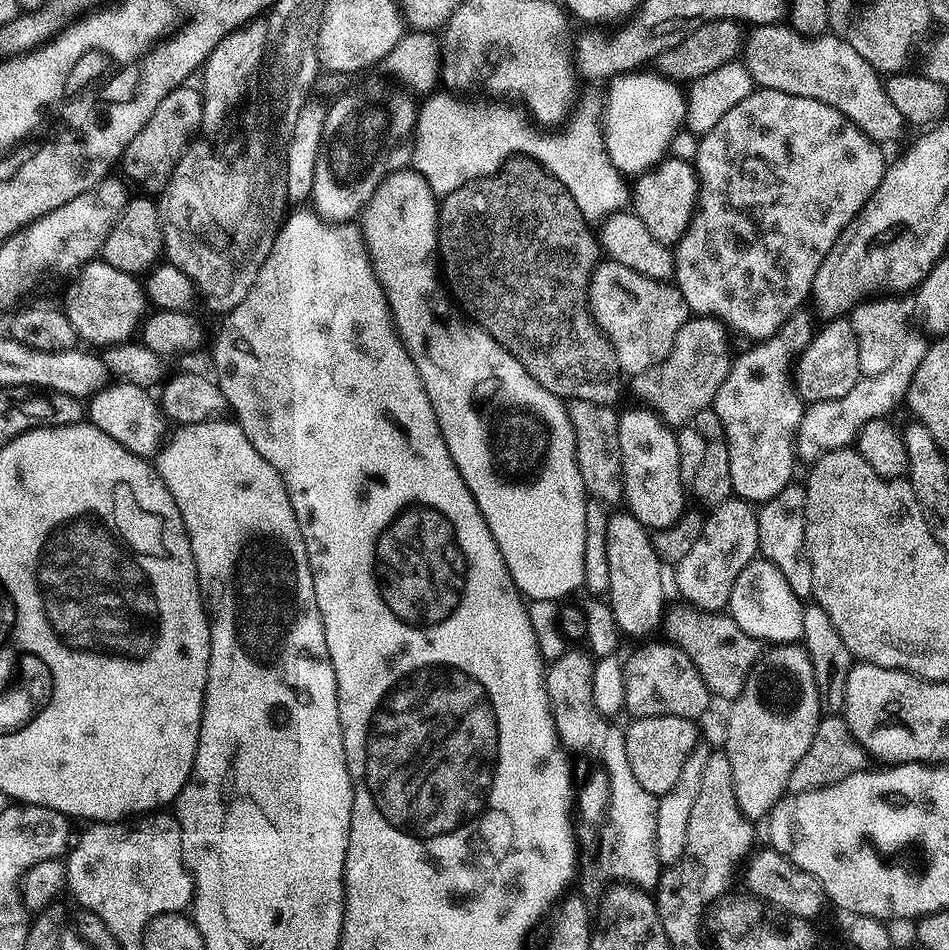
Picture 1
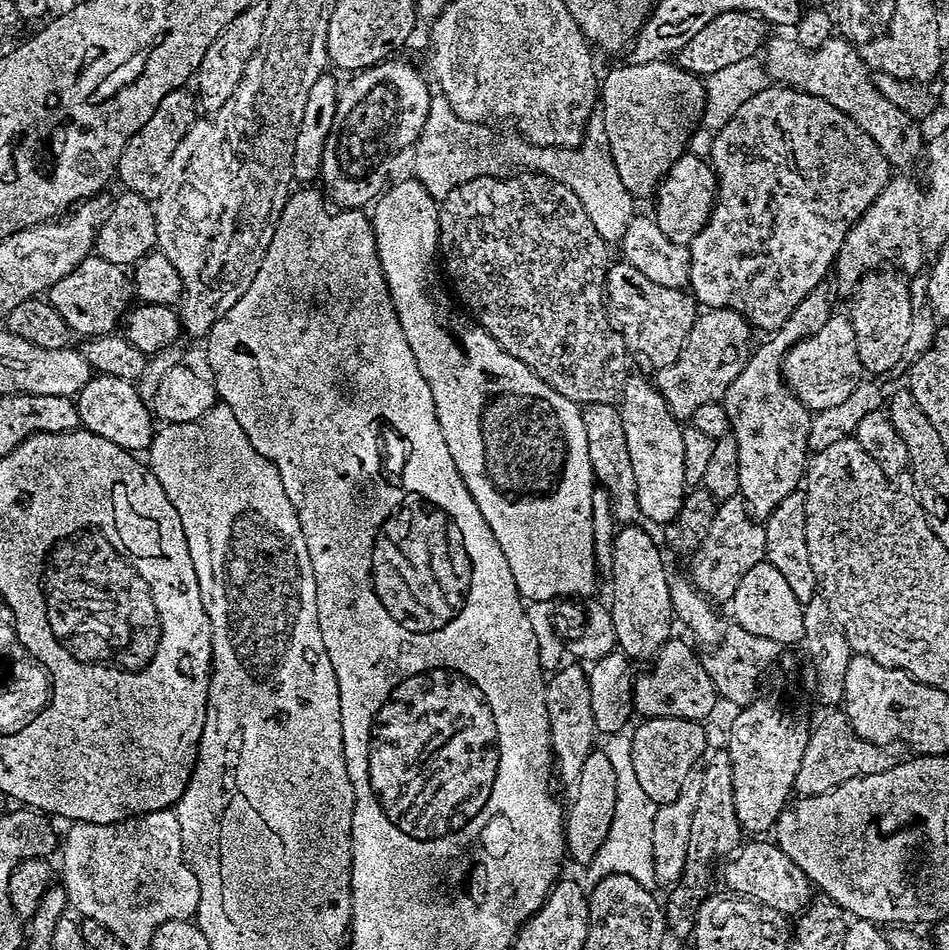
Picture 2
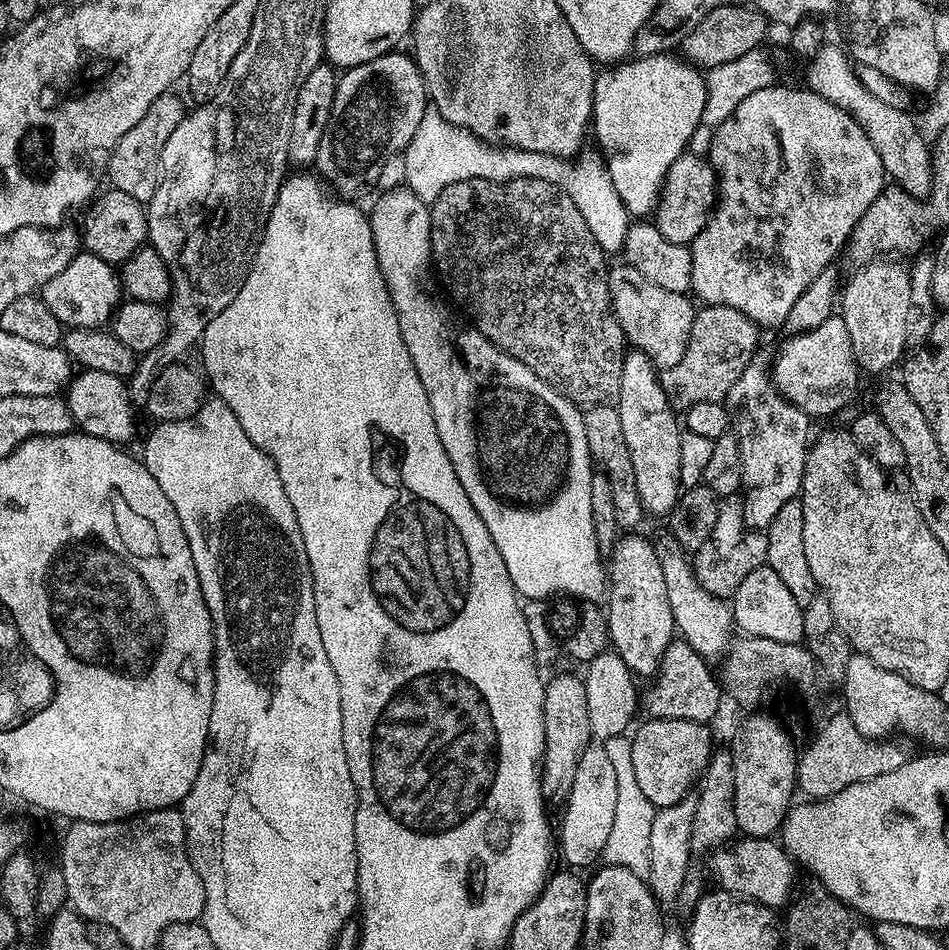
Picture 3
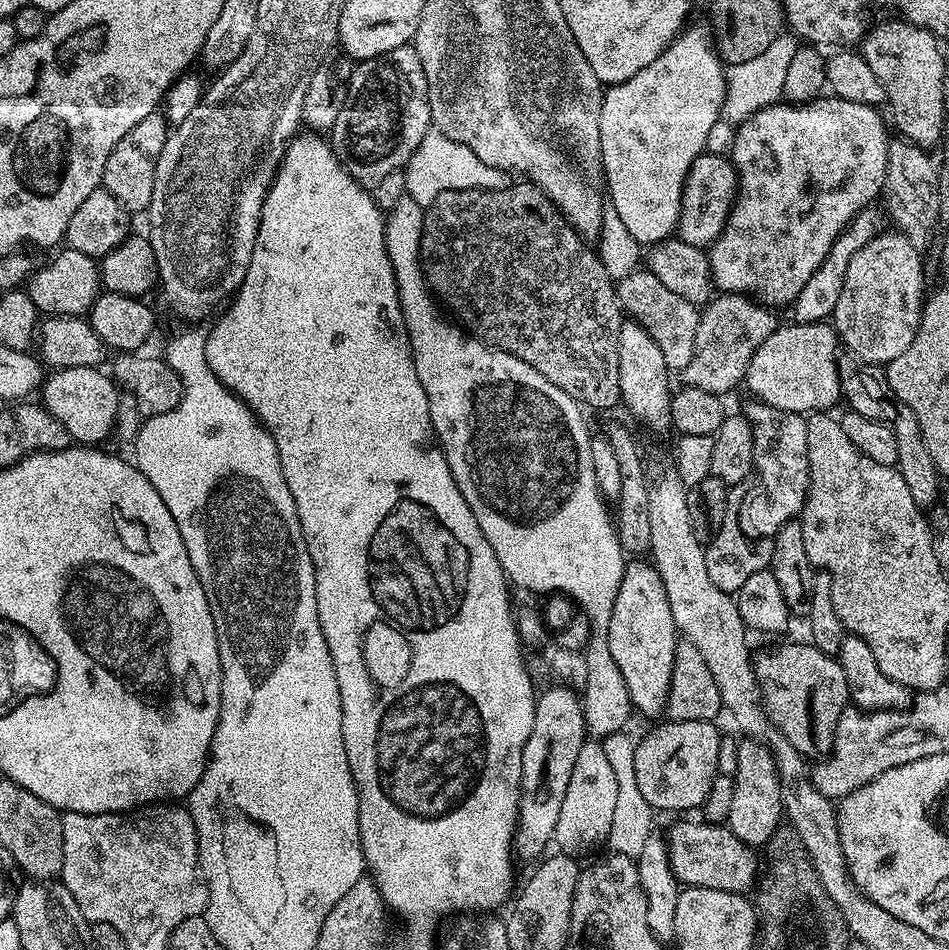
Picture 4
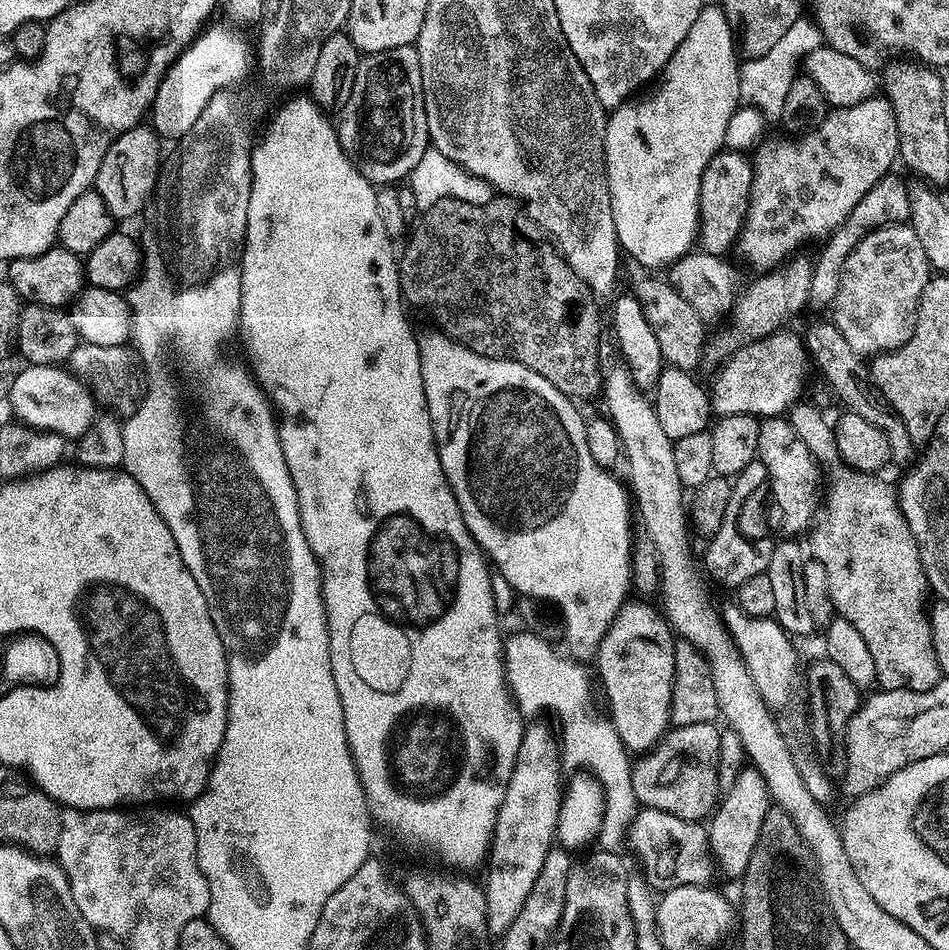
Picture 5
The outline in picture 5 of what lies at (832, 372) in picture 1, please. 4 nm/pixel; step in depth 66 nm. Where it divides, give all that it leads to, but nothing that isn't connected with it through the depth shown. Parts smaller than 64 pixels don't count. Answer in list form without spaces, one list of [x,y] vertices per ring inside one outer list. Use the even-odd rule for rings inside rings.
[[[788,331],[772,332],[760,340],[735,349],[728,357],[719,369],[721,372],[716,381],[710,384],[712,410],[717,417],[734,414],[757,418],[778,416],[803,397],[800,395],[804,392],[810,355],[805,341]]]

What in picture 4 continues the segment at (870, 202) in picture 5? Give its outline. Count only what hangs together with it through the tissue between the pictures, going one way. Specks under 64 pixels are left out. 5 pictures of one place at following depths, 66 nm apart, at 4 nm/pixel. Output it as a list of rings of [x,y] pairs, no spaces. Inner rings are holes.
[[[876,207],[863,208],[845,226],[840,237],[834,242],[834,246],[830,246],[830,254],[826,254],[826,258],[822,258],[822,266],[818,266],[818,270],[814,270],[814,274],[810,274],[806,286],[802,286],[798,298],[790,305],[790,311],[796,315],[793,316],[795,323],[823,324],[831,317],[834,306],[838,306],[838,297],[842,294],[842,285],[846,282],[846,269],[849,268],[854,254],[858,254],[858,250],[862,250],[862,246],[866,246],[866,242],[870,242],[879,235],[885,227],[883,225],[884,212]]]

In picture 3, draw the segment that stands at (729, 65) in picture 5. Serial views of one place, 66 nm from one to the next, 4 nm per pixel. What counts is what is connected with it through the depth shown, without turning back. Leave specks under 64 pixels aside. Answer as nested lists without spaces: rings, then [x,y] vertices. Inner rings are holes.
[[[657,54],[632,58],[613,70],[601,71],[596,77],[592,103],[592,124],[597,140],[595,143],[603,153],[609,176],[613,180],[613,190],[617,192],[632,218],[647,217],[644,215],[651,208],[653,211],[657,207],[668,171],[674,166],[676,159],[685,155],[691,136],[704,119],[708,97],[705,77],[687,59],[677,56]]]

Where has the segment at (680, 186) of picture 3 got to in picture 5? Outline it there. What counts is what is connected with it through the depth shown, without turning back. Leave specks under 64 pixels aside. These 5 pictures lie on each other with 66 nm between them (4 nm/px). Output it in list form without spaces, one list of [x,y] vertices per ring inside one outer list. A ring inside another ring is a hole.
[[[721,150],[705,166],[700,183],[699,251],[723,257],[727,248],[737,241],[752,189],[752,161],[743,151]]]

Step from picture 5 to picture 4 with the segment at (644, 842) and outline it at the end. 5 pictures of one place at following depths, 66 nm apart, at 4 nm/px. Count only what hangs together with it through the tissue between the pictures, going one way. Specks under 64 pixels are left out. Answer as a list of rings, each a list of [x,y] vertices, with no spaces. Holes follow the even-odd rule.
[[[692,818],[677,819],[680,821],[666,832],[668,866],[672,875],[684,886],[747,893],[747,888],[757,883],[762,868],[757,849],[742,843],[727,827],[707,822],[695,824],[688,819]]]

